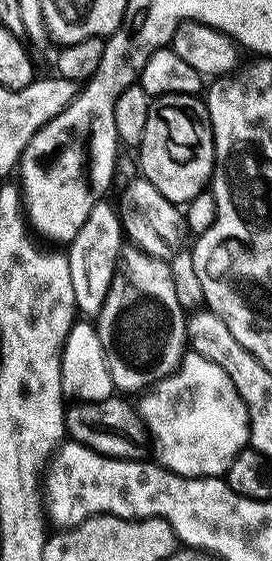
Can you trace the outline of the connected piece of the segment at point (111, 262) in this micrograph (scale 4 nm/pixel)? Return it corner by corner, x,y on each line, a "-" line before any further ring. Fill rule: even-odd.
109,202
97,204
95,210
87,214
87,222
79,226
79,234
75,234
75,238
67,244
67,255
71,266
71,286
75,290
77,310
82,317
96,318
103,310
122,251
123,233
116,207

